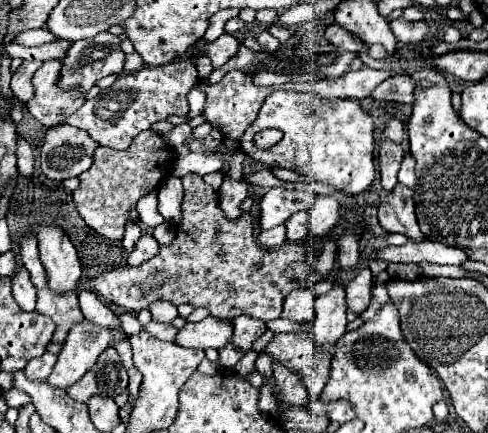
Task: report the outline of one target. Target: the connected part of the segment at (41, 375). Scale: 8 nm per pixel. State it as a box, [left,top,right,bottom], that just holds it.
[24,352,56,380]

